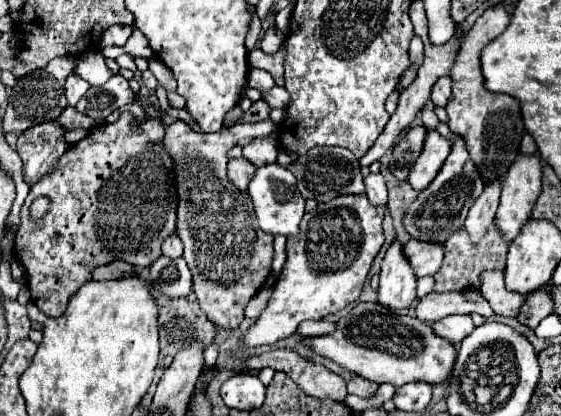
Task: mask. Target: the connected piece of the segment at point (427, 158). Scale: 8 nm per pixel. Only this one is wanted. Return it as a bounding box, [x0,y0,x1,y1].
[408,130,452,192]

